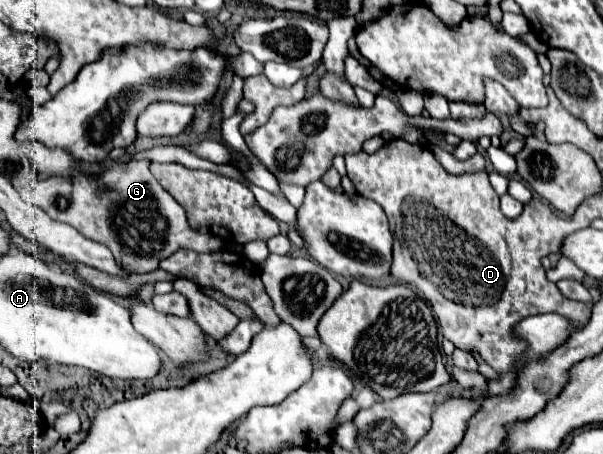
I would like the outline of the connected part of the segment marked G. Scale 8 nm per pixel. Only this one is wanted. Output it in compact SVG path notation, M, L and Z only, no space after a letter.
M143 158L107 168L99 180L111 186L111 192L103 196L97 194L97 182L81 176L73 182L63 178L33 178L31 188L21 186L18 192L23 200L43 208L53 220L65 222L79 230L85 238L105 244L127 272L153 272L163 258L180 248L198 253L220 250L223 246L220 238L191 230L183 206L177 204L171 194L163 192L161 184L149 172L149 164L151 162Z

